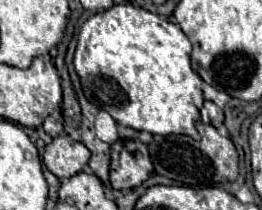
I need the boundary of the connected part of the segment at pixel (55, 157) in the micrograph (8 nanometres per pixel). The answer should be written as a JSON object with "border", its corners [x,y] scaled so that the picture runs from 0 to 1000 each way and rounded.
{"border":[[[244,633],[198,662],[198,681],[176,690],[168,719],[168,786],[221,852],[260,852],[290,833],[298,814],[313,814],[336,757],[344,719],[305,671],[282,671]]]}

